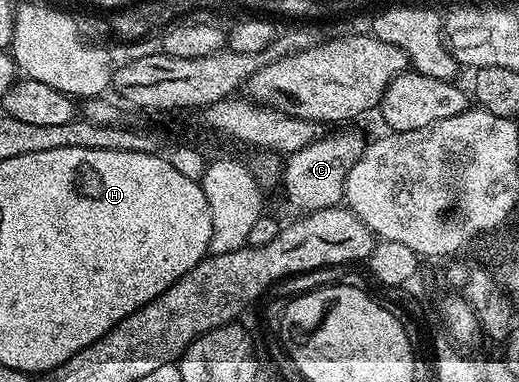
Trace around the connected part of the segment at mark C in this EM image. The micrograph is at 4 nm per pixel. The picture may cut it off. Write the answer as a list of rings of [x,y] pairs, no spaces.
[[[356,131],[347,134],[334,134],[331,138],[319,136],[308,148],[300,148],[295,154],[285,159],[286,167],[281,167],[282,186],[286,189],[286,202],[294,212],[323,210],[329,206],[337,206],[343,201],[342,188],[346,183],[352,164],[362,155],[364,141]]]

